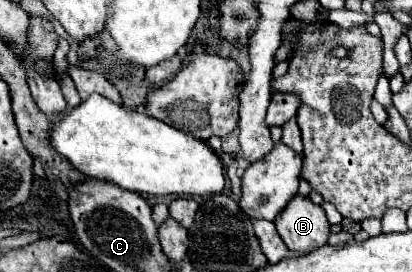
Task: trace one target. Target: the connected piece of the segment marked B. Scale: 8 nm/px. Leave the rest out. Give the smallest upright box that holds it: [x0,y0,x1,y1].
[274,194,330,252]

